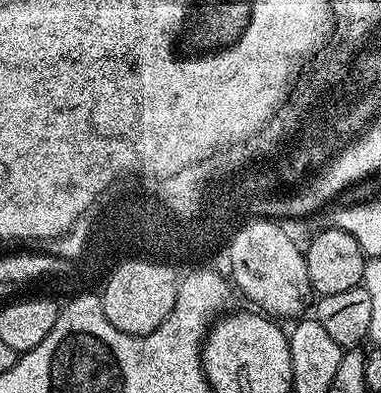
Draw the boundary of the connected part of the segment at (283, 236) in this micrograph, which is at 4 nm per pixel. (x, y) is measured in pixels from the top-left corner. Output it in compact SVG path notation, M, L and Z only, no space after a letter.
M274 219L250 220L241 226L242 232L239 233L238 240L235 240L231 252L234 256L235 268L233 284L238 291L240 288L256 304L252 304L256 309L262 310L268 317L295 316L294 318L299 318L304 315L303 307L306 306L307 299L309 299L309 304L313 296L309 282L307 258L304 249L295 245L294 238L282 226L284 226L282 223L276 222Z

